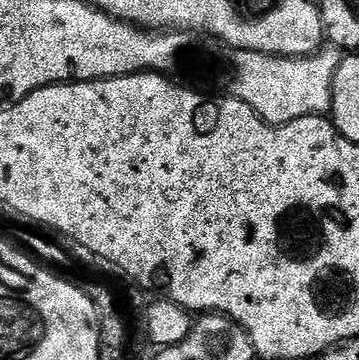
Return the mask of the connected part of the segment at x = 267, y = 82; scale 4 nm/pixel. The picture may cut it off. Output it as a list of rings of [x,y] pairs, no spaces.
[[[322,48],[315,54],[301,58],[275,57],[261,52],[251,51],[249,54],[238,54],[235,58],[239,65],[239,79],[237,93],[243,94],[249,108],[257,111],[270,126],[284,126],[287,122],[301,120],[305,116],[314,114],[330,115],[331,101],[333,100],[333,76],[337,72],[341,61],[341,54],[335,48]]]

